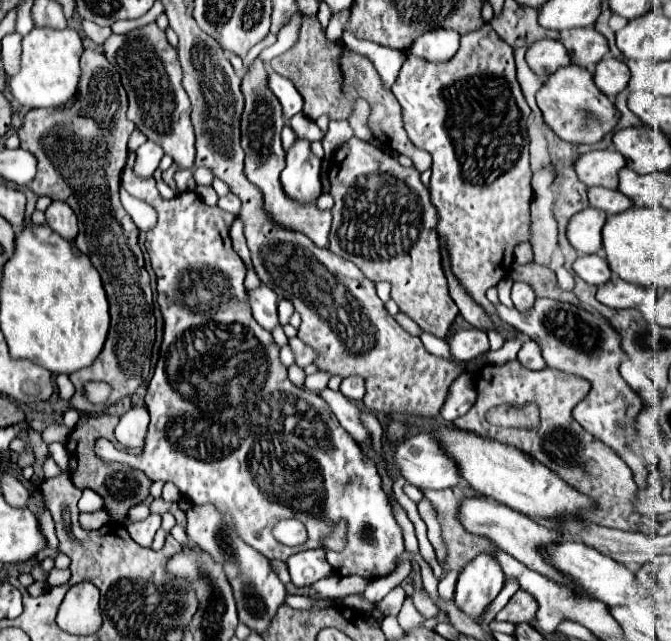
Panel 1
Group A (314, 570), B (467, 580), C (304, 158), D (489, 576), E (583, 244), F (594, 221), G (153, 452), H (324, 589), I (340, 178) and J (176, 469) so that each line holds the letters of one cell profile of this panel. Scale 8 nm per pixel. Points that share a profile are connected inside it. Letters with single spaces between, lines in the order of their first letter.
A
B D
C
E F
G J
H
I

